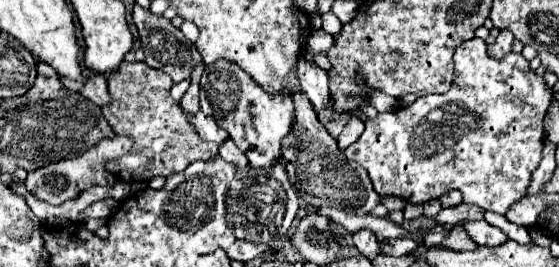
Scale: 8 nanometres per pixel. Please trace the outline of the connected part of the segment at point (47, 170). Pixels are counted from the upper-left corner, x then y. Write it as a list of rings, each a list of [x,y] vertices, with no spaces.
[[[114,135],[112,139],[102,139],[96,145],[92,145],[88,151],[84,151],[80,157],[74,159],[66,159],[66,161],[58,161],[58,163],[50,163],[44,165],[40,169],[34,169],[28,173],[26,177],[26,187],[28,191],[32,191],[38,199],[50,203],[50,205],[62,205],[68,199],[78,197],[84,189],[92,187],[92,185],[104,185],[108,183],[110,171],[104,173],[104,161],[112,161],[112,159],[120,159],[124,155],[128,155],[132,151],[132,137],[124,137],[124,135]]]

